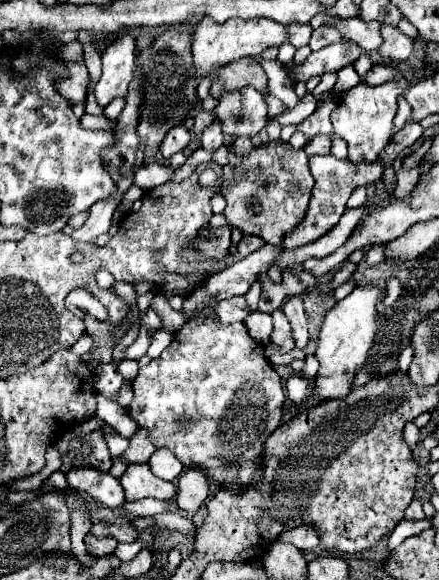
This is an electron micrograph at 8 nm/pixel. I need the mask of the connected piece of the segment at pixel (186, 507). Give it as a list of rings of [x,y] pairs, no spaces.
[[[200,468],[186,470],[178,478],[178,492],[176,492],[176,504],[184,512],[196,512],[204,500],[208,498],[208,476]]]

